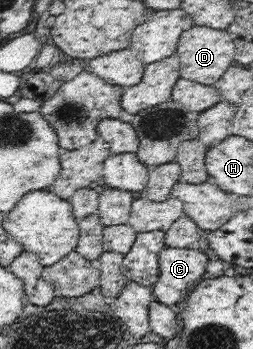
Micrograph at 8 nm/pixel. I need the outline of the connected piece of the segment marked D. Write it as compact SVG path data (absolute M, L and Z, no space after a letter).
M195 25L182 32L178 40L176 55L180 60L179 77L212 86L213 83L222 79L227 69L232 66L235 52L235 43L230 32Z

